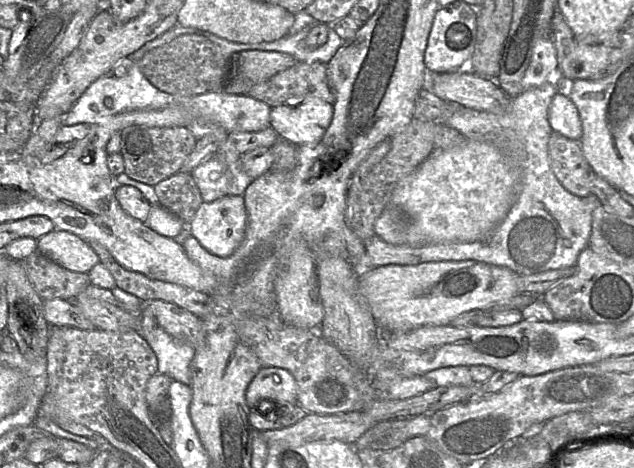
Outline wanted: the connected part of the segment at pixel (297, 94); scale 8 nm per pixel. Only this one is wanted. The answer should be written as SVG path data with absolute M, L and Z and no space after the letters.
M297 62L252 86L247 95L270 107L297 106L311 97L320 98L330 104L336 101L335 92L327 78L327 64L320 62Z

